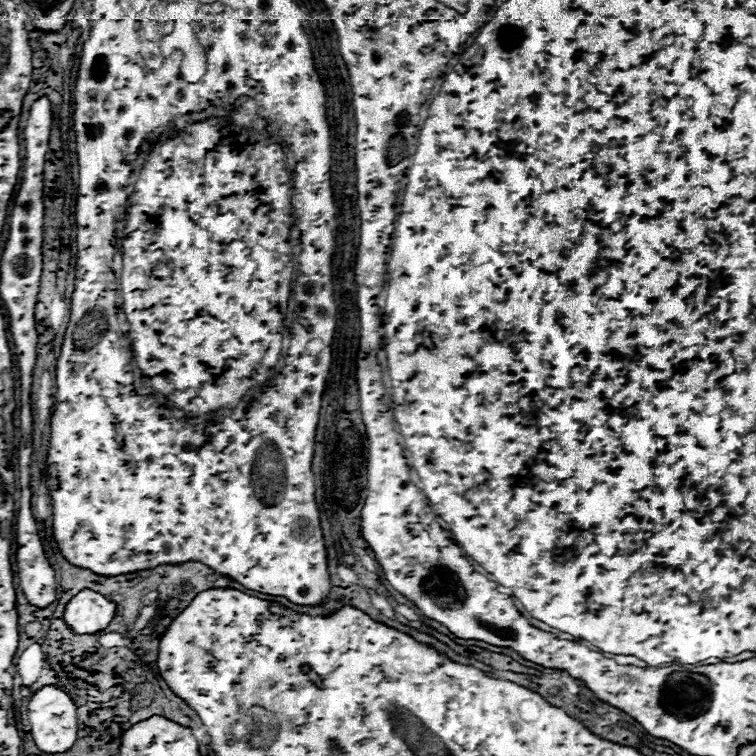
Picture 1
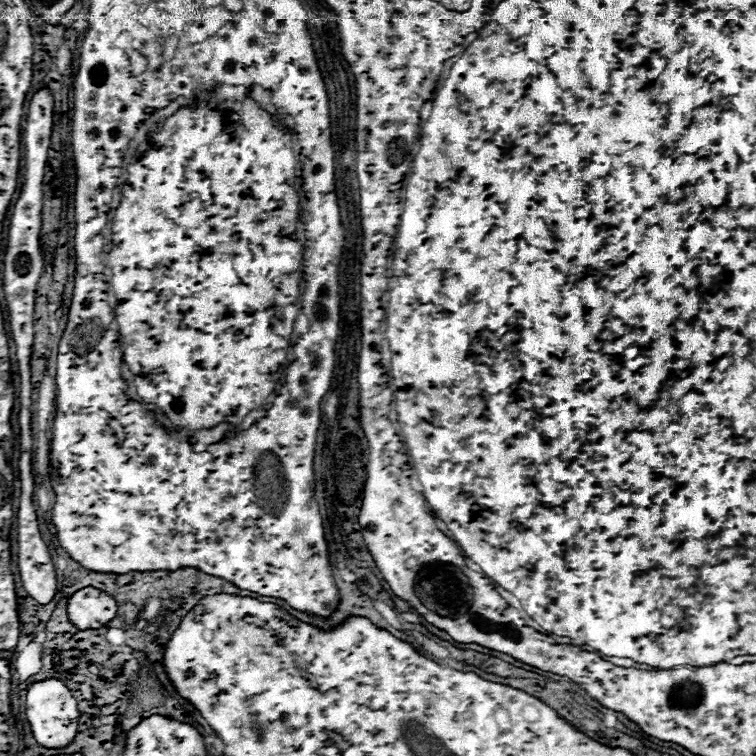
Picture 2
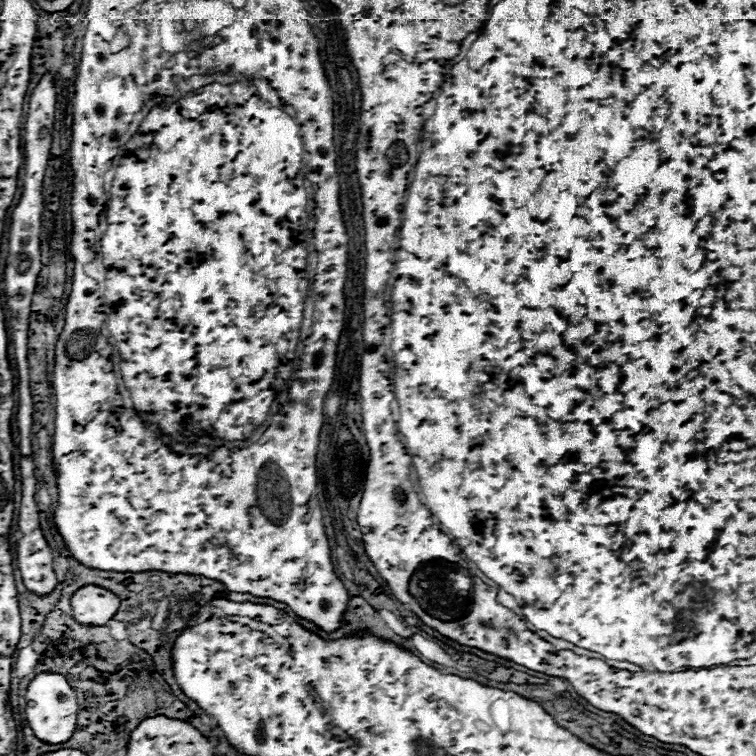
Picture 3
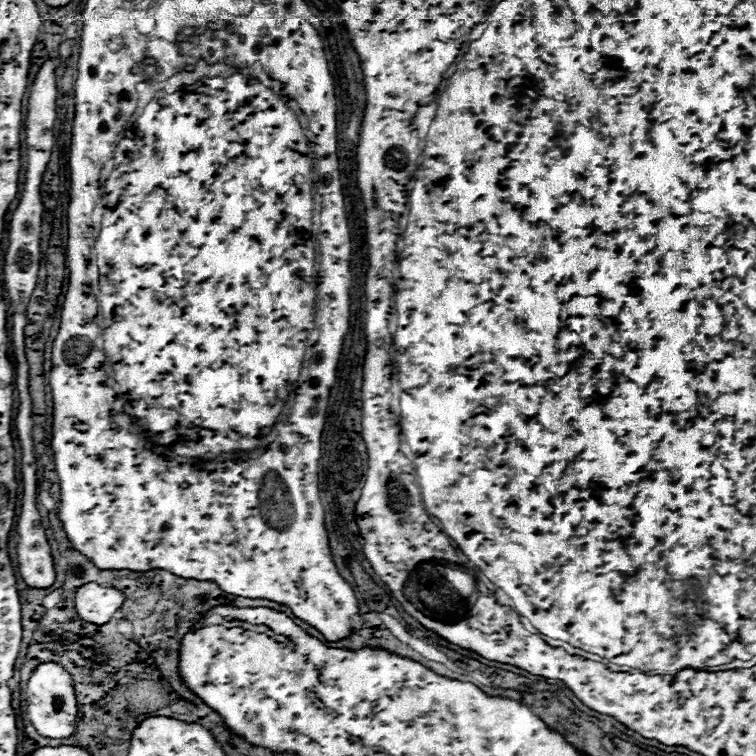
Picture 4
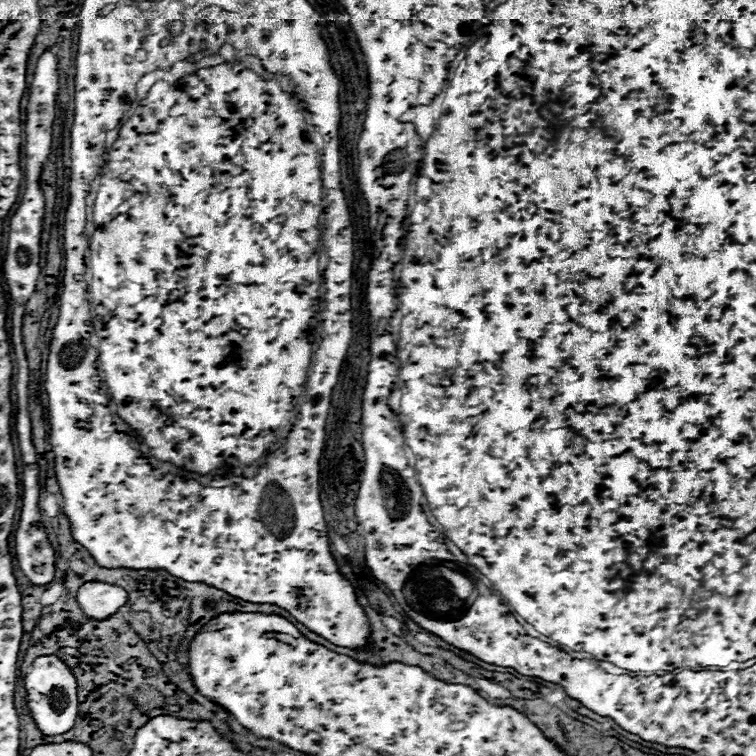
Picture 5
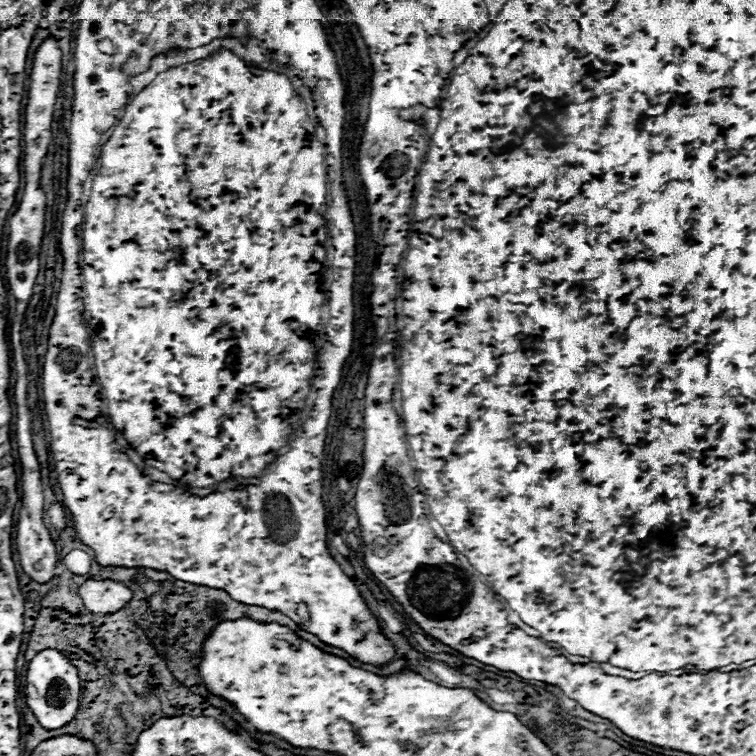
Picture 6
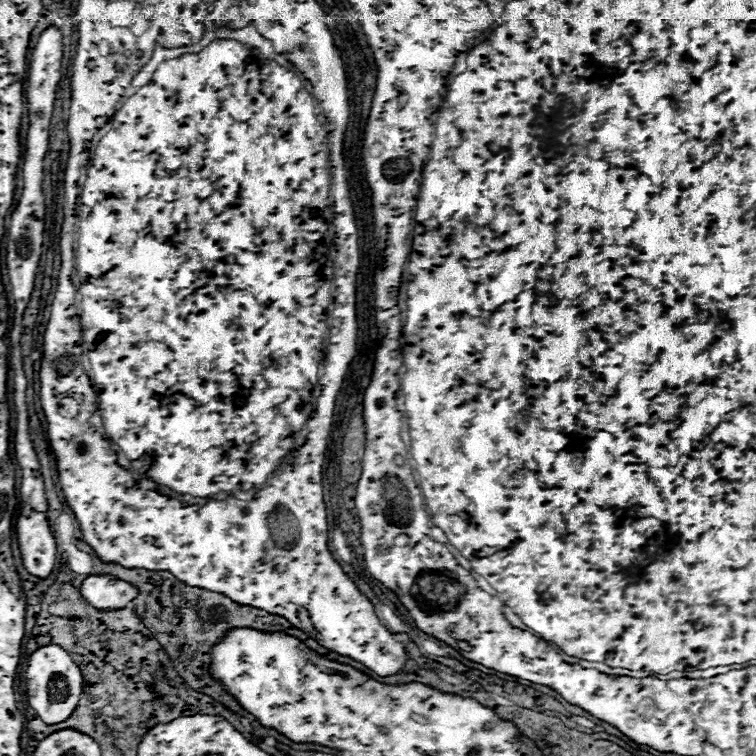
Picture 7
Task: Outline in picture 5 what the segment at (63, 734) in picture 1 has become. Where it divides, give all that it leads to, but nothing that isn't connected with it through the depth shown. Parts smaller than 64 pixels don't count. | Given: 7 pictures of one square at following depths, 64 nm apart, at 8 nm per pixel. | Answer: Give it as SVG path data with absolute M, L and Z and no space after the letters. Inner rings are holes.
M40 656L34 660L28 676L26 676L26 692L28 692L28 710L42 734L56 736L68 732L78 716L78 696L76 696L76 678L70 668L58 660L56 656Z

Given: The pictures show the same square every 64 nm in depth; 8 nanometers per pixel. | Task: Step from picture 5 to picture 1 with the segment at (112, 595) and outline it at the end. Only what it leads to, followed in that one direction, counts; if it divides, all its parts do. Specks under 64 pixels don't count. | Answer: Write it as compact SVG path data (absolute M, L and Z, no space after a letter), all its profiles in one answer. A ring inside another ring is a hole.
M82 590L76 594L64 610L64 622L74 634L96 634L104 630L116 614L116 604L106 600L102 594Z

